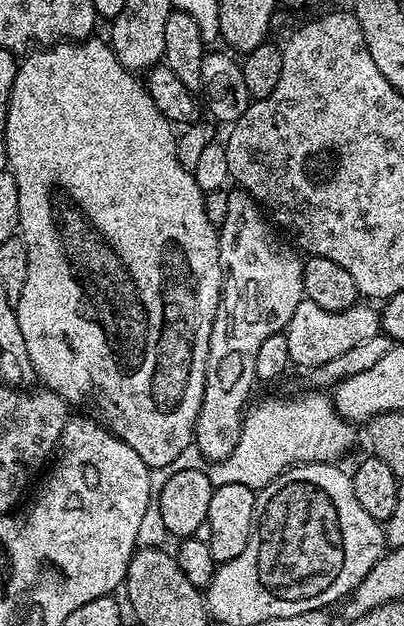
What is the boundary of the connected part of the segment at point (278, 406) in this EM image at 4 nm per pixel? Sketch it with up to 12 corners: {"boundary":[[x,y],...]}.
{"boundary":[[323,392],[248,409],[212,483],[259,491],[354,444]]}

